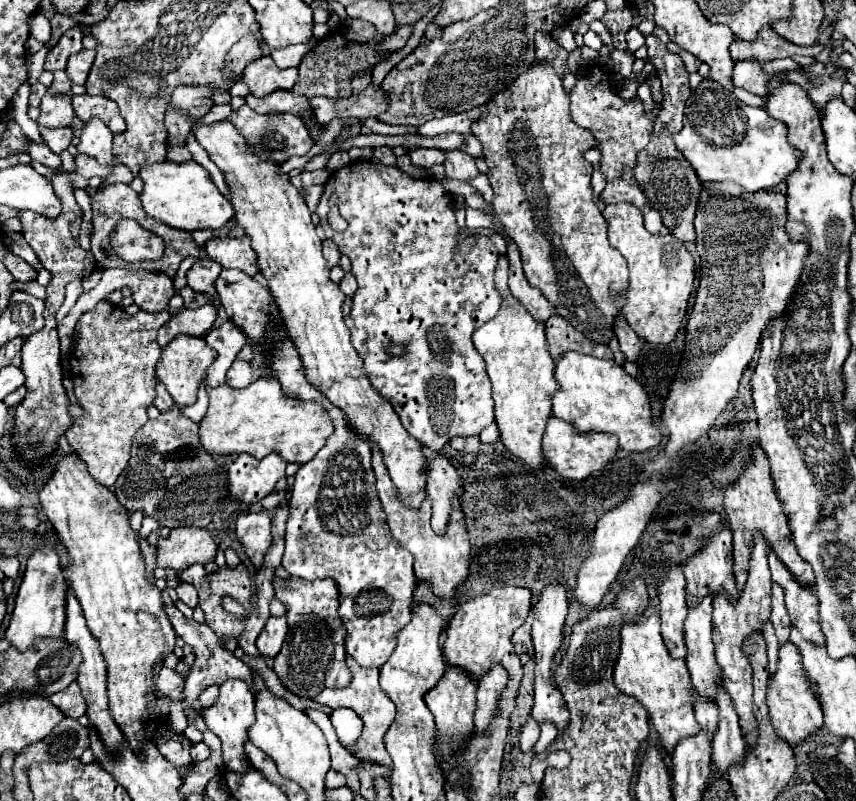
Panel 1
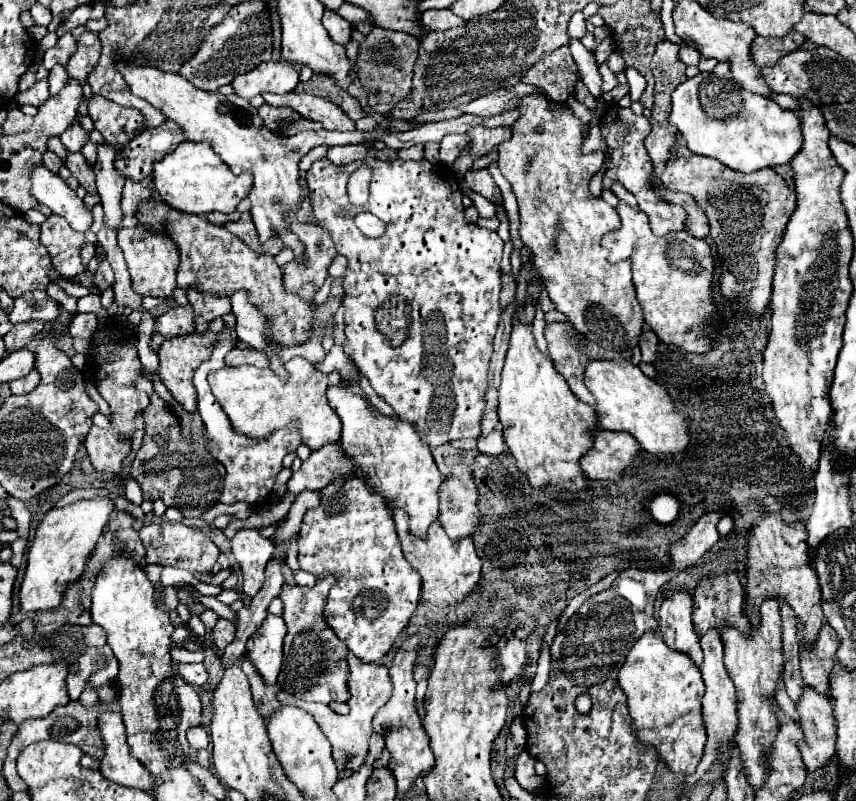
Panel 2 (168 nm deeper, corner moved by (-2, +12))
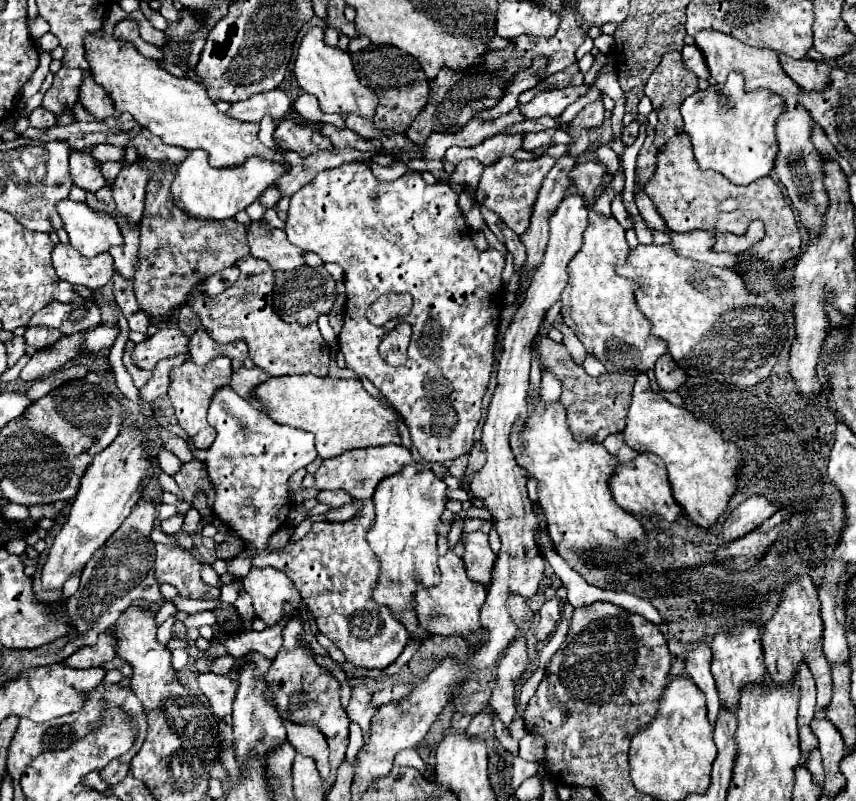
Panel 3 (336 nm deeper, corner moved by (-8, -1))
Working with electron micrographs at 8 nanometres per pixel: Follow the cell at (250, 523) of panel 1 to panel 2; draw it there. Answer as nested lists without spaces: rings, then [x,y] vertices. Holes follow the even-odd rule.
[[[242,528],[236,532],[232,542],[232,552],[244,574],[244,594],[256,596],[264,584],[264,568],[270,558],[274,558],[274,544],[270,538],[260,534],[260,528]]]

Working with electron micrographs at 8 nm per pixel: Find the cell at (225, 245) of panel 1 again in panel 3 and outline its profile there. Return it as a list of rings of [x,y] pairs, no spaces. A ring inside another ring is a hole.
[[[254,221],[248,229],[250,255],[266,261],[274,271],[292,271],[304,265],[304,251],[288,243],[282,229],[274,229],[268,223]]]

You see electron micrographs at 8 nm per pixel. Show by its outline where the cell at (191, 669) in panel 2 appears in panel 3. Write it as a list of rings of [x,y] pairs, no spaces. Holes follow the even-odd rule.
[[[216,673],[198,675],[198,689],[208,697],[210,705],[216,707],[216,715],[222,719],[232,713],[232,699],[238,683]]]

